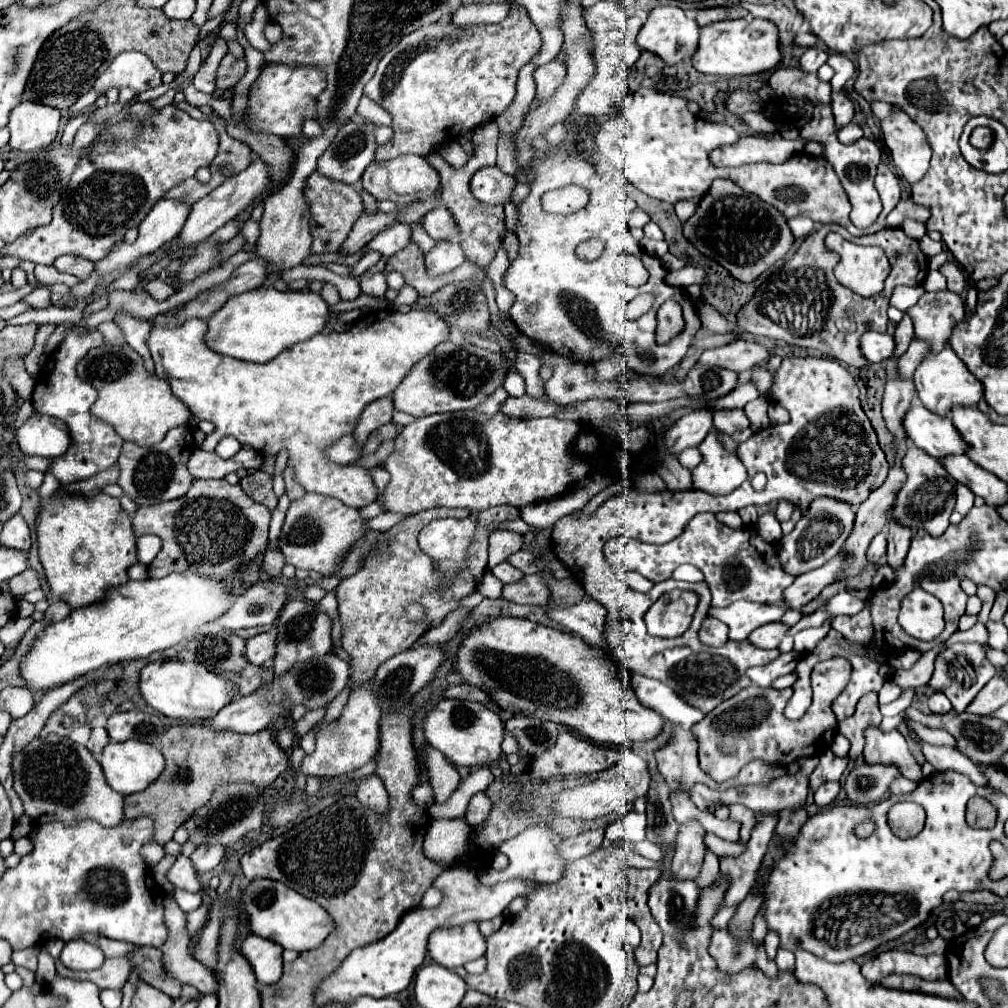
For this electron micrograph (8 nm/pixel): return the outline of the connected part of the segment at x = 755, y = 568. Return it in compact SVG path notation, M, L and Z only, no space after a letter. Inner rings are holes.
M701 513L695 515L683 535L679 535L675 541L669 541L665 545L647 545L637 539L610 539L604 546L604 554L610 565L625 565L629 562L628 571L641 573L643 577L659 583L671 577L675 567L689 563L695 565L703 575L713 595L715 607L731 605L737 599L757 601L757 603L769 603L769 605L781 605L783 603L783 589L795 581L791 573L787 573L783 567L779 567L779 557L775 557L775 545L765 541L755 529L729 529L725 523L719 523L713 513ZM733 567L745 567L747 573L743 573L741 585L729 585L727 573Z

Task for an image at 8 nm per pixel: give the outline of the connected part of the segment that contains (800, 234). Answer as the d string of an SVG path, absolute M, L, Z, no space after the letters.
M797 217L797 219L791 219L791 221L789 221L789 227L791 227L791 231L793 231L793 235L795 235L797 239L803 239L803 237L807 237L809 231L811 231L811 221L805 219L805 217Z

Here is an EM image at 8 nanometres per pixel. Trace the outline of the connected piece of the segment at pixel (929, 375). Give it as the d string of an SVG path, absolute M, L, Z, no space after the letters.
M945 347L937 355L929 355L915 371L915 389L921 403L941 417L951 415L953 407L977 407L983 397L981 381L967 369L967 365L957 357L951 347Z

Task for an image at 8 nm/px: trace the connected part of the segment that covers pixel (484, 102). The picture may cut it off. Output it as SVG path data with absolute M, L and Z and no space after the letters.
M517 3L511 5L511 11L503 23L489 25L467 25L457 27L453 23L443 25L433 37L431 45L431 25L411 31L403 37L395 49L385 53L379 61L373 79L365 85L365 95L369 95L375 103L379 103L393 119L393 139L387 145L379 145L375 151L375 161L395 159L399 155L429 155L437 145L449 145L461 137L463 131L471 131L495 117L499 117L515 97L515 83L519 69L531 61L535 53L541 49L541 35L527 15L523 7Z

